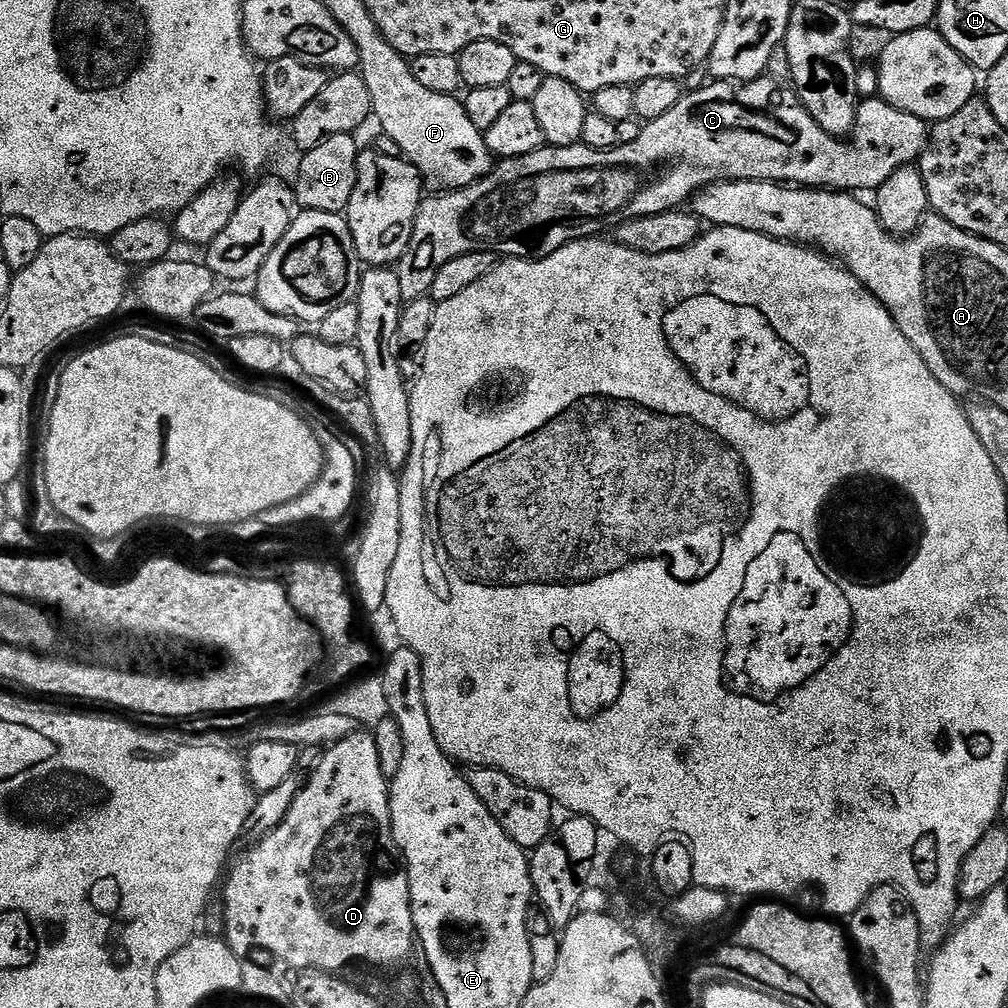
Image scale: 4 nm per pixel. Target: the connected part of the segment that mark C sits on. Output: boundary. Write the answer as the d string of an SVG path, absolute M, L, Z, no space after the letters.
M765 74L759 76L757 80L749 80L747 82L716 80L711 83L706 85L705 88L698 89L697 92L690 93L689 96L688 93L681 95L680 101L670 110L666 110L666 114L662 114L662 118L647 121L641 127L638 138L634 138L634 142L620 144L615 148L608 148L604 152L587 148L582 142L571 144L565 148L545 146L539 148L537 152L531 152L525 156L500 160L491 172L488 172L482 179L476 181L475 184L455 190L444 190L439 194L432 194L436 196L430 197L431 195L429 195L427 198L421 199L420 209L414 222L412 237L396 268L398 282L402 285L402 299L405 302L425 299L431 293L434 286L434 278L438 274L438 270L442 270L442 266L446 266L446 262L450 262L450 258L458 258L462 254L470 254L471 252L493 251L504 258L541 260L575 240L587 240L599 237L603 233L600 232L603 228L614 230L619 224L627 220L683 209L696 193L701 192L706 186L717 184L723 180L774 180L783 182L789 186L811 186L816 190L843 190L849 194L864 194L860 192L872 194L875 193L877 188L882 186L882 182L886 182L886 178L890 178L890 174L902 170L907 164L916 164L920 159L920 155L924 152L924 148L928 145L929 121L918 118L906 110L898 110L898 106L894 106L889 100L883 98L861 99L856 106L856 124L852 128L851 136L841 138L826 134L826 130L822 130L822 126L818 126L818 122L814 122L814 118L810 118L808 111L800 105L800 100L796 97L795 91L788 86L783 88L780 85L783 83L771 75Z

